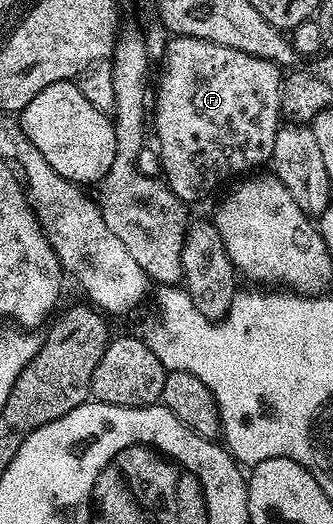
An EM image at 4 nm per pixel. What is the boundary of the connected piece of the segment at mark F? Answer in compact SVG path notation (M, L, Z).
M187 35L169 41L171 43L162 55L158 92L152 95L152 135L158 138L166 186L183 203L193 205L205 195L212 194L221 183L234 178L237 180L270 163L282 115L284 75L279 66L270 60L225 48L212 41L193 39Z

